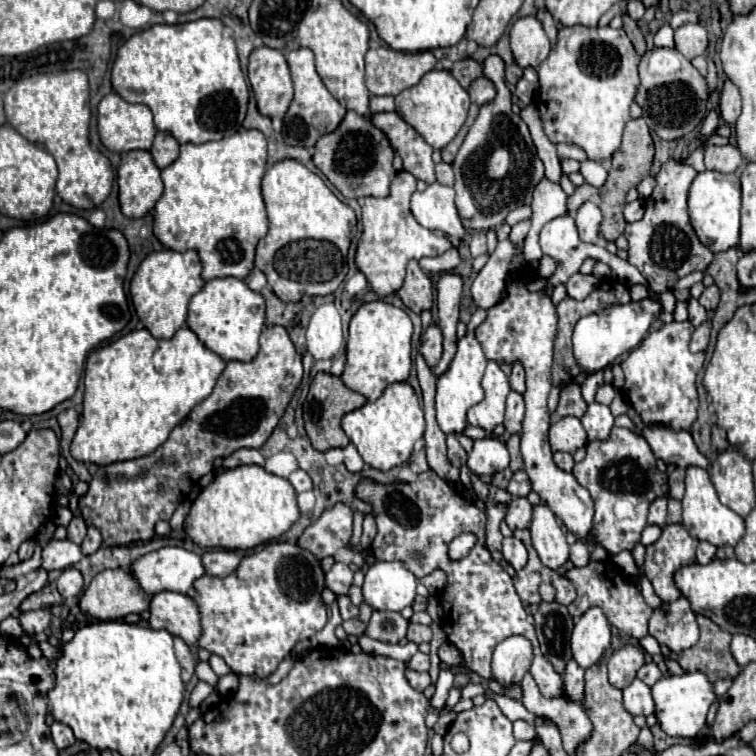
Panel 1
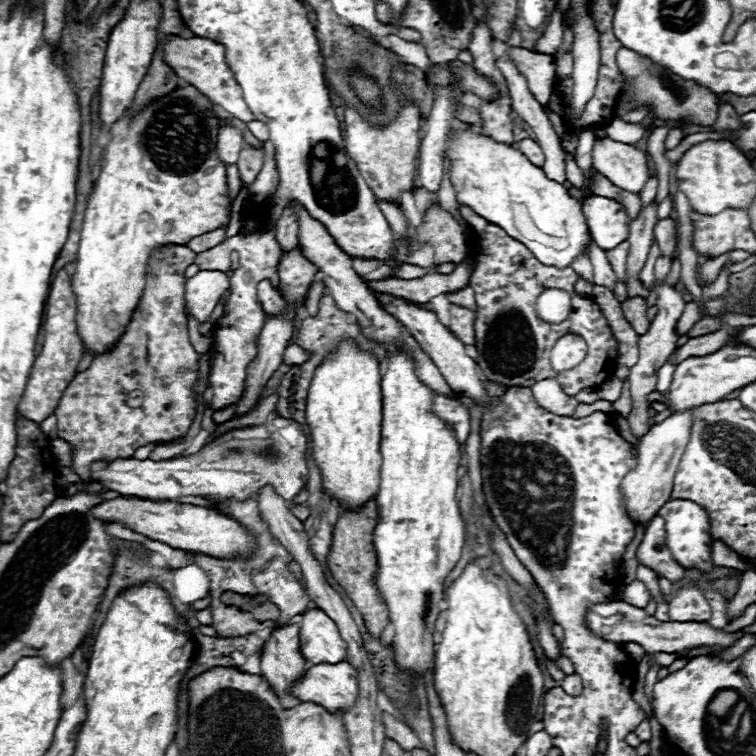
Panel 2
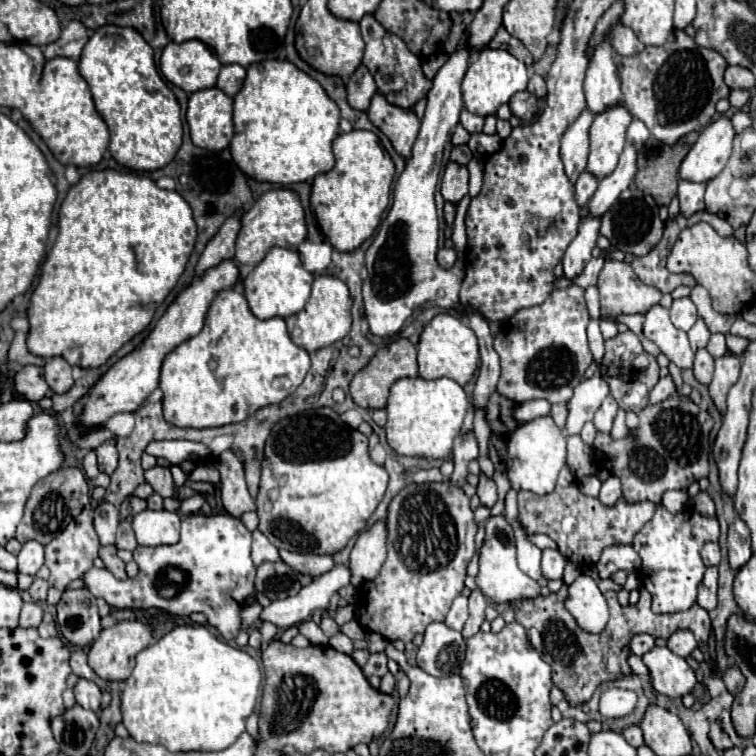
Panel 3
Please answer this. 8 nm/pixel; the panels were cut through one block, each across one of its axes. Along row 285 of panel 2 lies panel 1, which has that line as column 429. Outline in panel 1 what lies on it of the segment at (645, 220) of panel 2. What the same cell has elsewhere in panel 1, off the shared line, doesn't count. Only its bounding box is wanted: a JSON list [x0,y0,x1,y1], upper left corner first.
[406,624,432,642]

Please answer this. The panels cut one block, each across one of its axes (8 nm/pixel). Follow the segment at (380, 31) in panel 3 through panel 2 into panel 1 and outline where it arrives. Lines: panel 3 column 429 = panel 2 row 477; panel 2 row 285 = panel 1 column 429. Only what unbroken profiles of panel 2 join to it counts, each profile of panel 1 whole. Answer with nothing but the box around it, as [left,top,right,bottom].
[372,112,434,184]

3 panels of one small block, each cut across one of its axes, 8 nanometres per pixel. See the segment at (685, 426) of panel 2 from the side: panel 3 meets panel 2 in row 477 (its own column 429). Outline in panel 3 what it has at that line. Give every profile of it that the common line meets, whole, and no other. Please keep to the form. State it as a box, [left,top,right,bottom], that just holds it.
[418,622,466,676]

